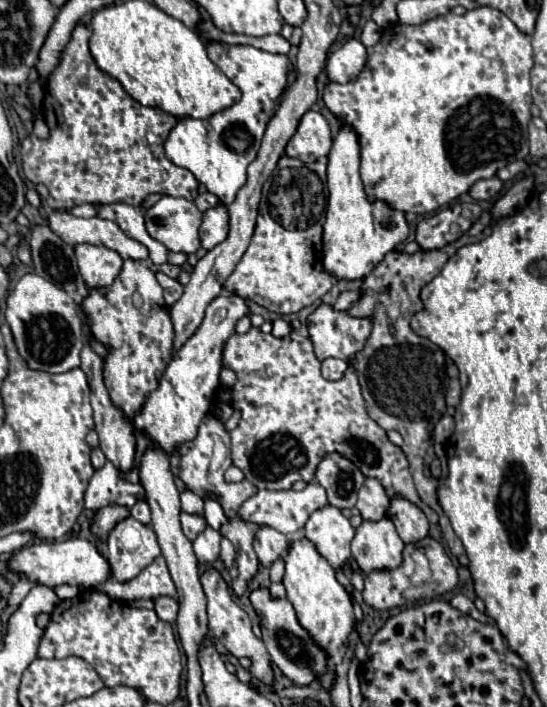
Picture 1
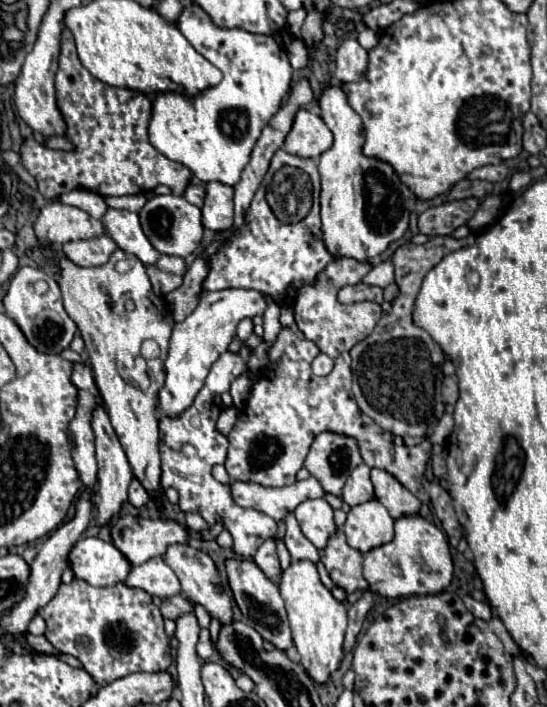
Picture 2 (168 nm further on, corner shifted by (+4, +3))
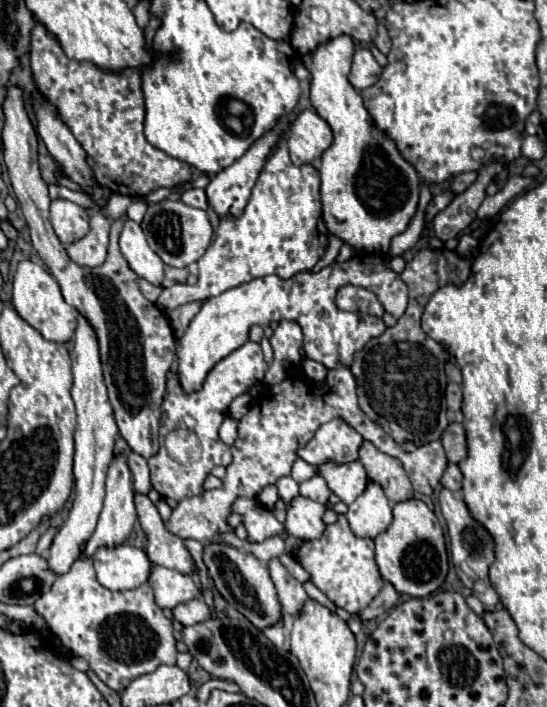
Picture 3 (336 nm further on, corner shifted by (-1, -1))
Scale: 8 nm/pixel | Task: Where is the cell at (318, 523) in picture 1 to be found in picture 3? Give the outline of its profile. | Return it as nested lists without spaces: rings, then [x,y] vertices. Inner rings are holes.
[[[296,496],[288,506],[288,516],[284,522],[286,534],[300,540],[314,540],[316,536],[320,536],[320,532],[324,532],[324,510],[324,504],[308,500],[304,496]]]

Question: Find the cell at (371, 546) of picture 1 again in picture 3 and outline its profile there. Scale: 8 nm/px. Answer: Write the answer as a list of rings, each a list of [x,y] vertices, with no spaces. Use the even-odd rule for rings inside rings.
[[[368,482],[364,492],[348,506],[346,518],[356,536],[376,538],[392,522],[392,506],[376,482]]]

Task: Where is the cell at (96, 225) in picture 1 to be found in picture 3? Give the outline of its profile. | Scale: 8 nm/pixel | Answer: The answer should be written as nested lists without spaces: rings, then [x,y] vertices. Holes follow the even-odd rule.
[[[58,198],[52,200],[50,206],[50,222],[54,226],[54,232],[58,236],[58,240],[68,246],[76,240],[80,240],[86,232],[88,232],[88,214],[82,206]]]

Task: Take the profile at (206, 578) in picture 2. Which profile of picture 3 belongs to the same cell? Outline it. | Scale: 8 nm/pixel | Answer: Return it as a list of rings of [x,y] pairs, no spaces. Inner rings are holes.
[[[134,492],[134,504],[138,512],[138,522],[146,534],[146,554],[148,558],[164,568],[174,568],[178,572],[190,574],[194,568],[192,556],[184,542],[168,532],[164,526],[158,508],[152,504],[152,500],[146,494]]]

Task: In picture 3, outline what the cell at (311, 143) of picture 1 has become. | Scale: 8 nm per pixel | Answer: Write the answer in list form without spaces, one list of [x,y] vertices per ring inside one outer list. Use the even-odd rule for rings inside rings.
[[[304,110],[292,122],[286,142],[294,166],[312,164],[332,144],[332,130],[314,110]]]

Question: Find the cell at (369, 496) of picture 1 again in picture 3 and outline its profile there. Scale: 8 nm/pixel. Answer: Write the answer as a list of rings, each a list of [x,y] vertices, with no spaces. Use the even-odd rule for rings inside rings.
[[[332,460],[320,464],[316,472],[328,482],[328,488],[344,502],[352,504],[366,488],[368,476],[364,472],[364,466],[356,460],[350,464],[336,464]]]

